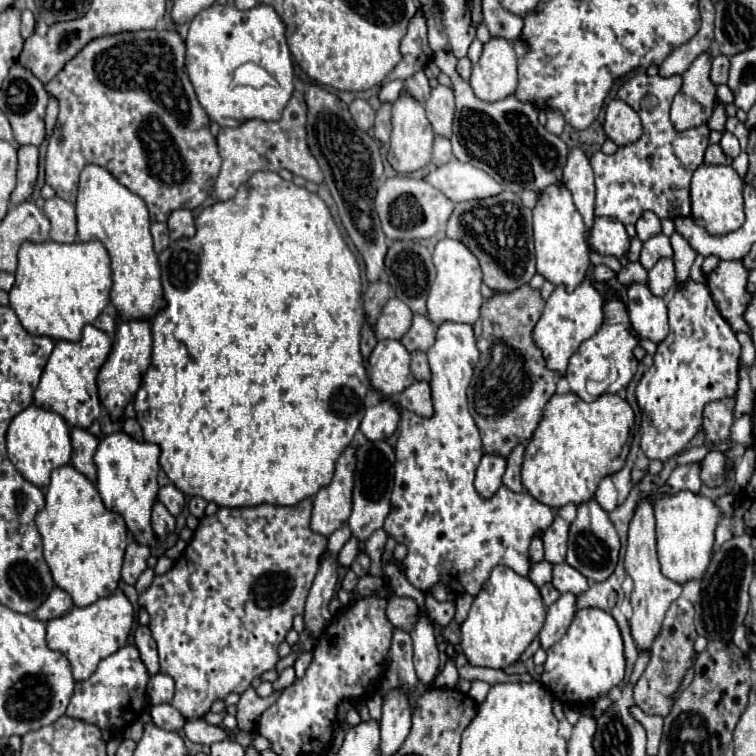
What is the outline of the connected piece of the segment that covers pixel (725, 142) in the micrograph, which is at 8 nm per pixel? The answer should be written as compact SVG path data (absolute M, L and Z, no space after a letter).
M728 131L724 133L724 137L720 141L720 147L722 147L722 151L728 157L738 157L740 155L740 143L738 143L738 139L732 133L728 133Z

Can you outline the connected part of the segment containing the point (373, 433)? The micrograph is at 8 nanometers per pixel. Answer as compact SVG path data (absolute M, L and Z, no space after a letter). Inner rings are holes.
M384 399L374 407L366 409L366 415L360 423L360 431L370 439L370 441L382 441L388 439L400 421L400 409L396 403Z

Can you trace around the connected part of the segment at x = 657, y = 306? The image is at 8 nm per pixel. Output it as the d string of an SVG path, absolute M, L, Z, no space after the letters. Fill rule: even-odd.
M632 285L628 291L628 315L636 333L660 343L668 335L668 315L662 297L650 293L646 285Z

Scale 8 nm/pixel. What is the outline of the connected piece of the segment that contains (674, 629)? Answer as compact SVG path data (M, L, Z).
M678 597L662 623L662 629L658 633L658 637L652 643L652 659L646 667L646 671L642 673L642 677L638 679L636 687L634 687L634 699L636 705L648 713L648 715L668 715L674 701L670 699L670 695L678 689L684 673L688 667L694 665L694 641L696 641L696 629L694 629L694 607L690 601L686 601L684 597Z

